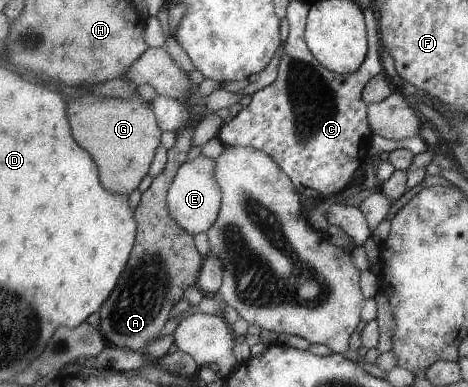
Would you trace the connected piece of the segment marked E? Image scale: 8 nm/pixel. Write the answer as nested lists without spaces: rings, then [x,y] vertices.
[[[199,155],[180,167],[175,182],[168,192],[168,208],[180,227],[194,235],[207,232],[216,223],[217,212],[223,202],[223,190],[217,186],[216,161],[213,158]]]

